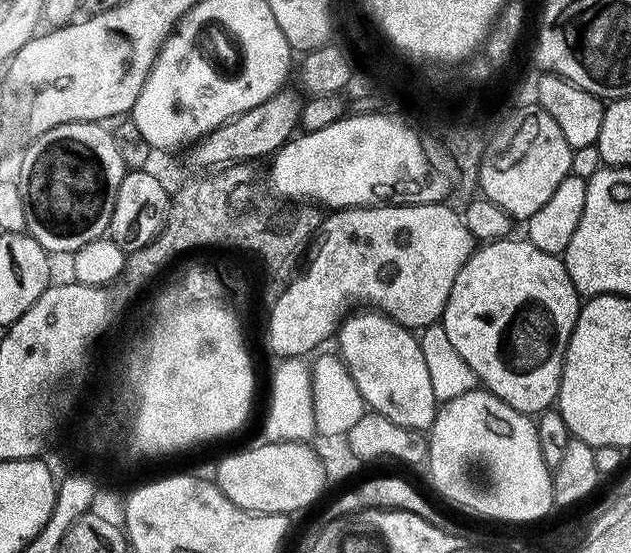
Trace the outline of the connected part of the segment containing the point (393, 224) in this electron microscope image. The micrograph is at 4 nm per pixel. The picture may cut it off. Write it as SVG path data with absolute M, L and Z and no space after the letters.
M385 202L374 204L370 207L339 207L337 210L325 217L325 223L321 227L318 249L314 252L314 257L310 260L310 265L303 267L301 271L295 275L291 281L284 297L282 304L278 304L278 308L271 315L265 317L266 321L266 344L272 351L278 355L278 358L306 358L309 352L317 353L319 351L318 344L322 344L326 339L333 337L341 326L344 317L351 311L350 304L358 304L354 306L365 306L370 310L377 310L390 316L405 328L411 330L421 330L427 328L429 324L437 324L441 321L442 311L446 305L446 296L452 294L452 286L456 282L456 274L460 274L460 270L464 270L464 266L468 262L468 258L476 250L476 241L474 235L468 230L468 226L464 226L462 221L462 213L456 207L449 208L443 202L419 202L420 204L392 204L396 202Z

